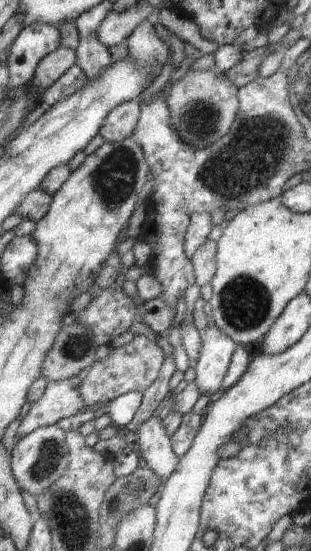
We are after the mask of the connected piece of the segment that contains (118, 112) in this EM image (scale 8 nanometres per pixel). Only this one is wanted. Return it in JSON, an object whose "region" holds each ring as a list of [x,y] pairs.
{"region":[[[125,102],[115,108],[105,117],[99,134],[106,143],[123,141],[125,137],[133,136],[133,129],[139,119],[140,104]]]}

